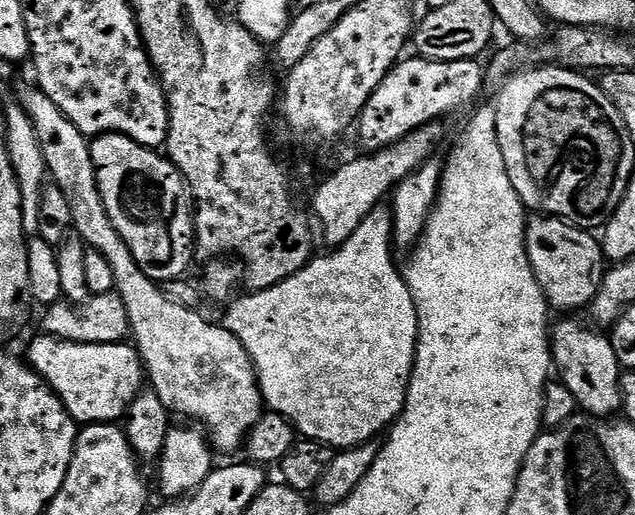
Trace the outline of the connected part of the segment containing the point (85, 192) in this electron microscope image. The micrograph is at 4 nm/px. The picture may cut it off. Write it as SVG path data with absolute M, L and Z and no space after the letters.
M41 89L18 91L17 97L37 132L37 140L47 161L50 181L57 188L61 188L61 192L65 192L69 213L73 216L72 231L83 241L84 246L97 251L113 272L114 293L118 294L125 304L129 334L132 339L135 337L133 345L143 362L150 389L154 390L161 404L165 404L165 408L172 415L180 414L183 417L180 419L190 420L202 427L210 445L218 453L220 450L223 454L231 454L238 446L240 449L253 424L257 424L257 420L265 413L263 394L259 390L259 375L251 363L249 352L245 352L241 340L237 340L233 332L229 332L218 321L207 323L198 314L198 309L181 305L160 283L154 282L152 278L145 276L145 272L141 272L137 260L133 260L133 252L129 252L129 244L121 240L121 232L113 228L113 220L109 220L109 212L105 212L105 204L97 188L97 172L93 168L91 143L87 135L77 128L77 124L70 122L65 112L61 112L61 108L57 108L57 104L53 104L53 100L49 100L49 96L45 96Z

